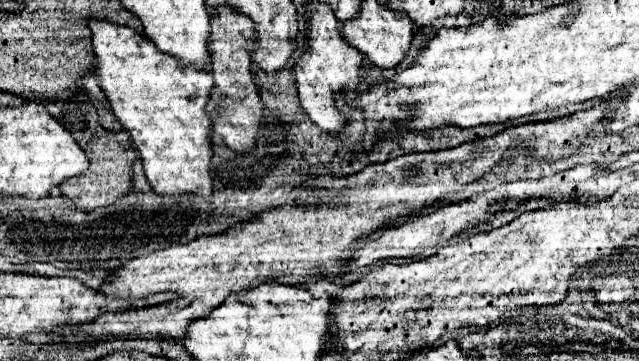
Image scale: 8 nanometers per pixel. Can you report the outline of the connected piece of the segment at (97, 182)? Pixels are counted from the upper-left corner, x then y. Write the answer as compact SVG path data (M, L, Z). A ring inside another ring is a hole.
M98 146L88 150L90 168L86 174L66 180L66 184L60 184L60 190L64 196L68 196L80 210L94 210L98 206L110 206L116 200L128 196L132 192L132 166L134 166L134 148L132 146Z

